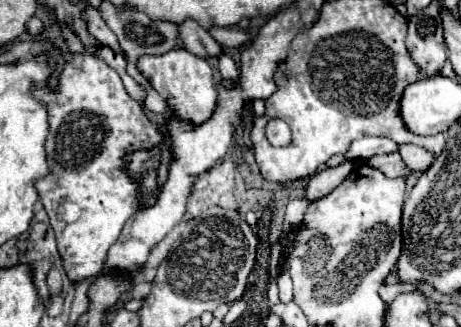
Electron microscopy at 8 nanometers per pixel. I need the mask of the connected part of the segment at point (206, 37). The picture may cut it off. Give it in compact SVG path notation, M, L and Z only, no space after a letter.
M185 19L179 25L179 41L199 57L217 57L217 53L221 53L221 45L193 19Z

